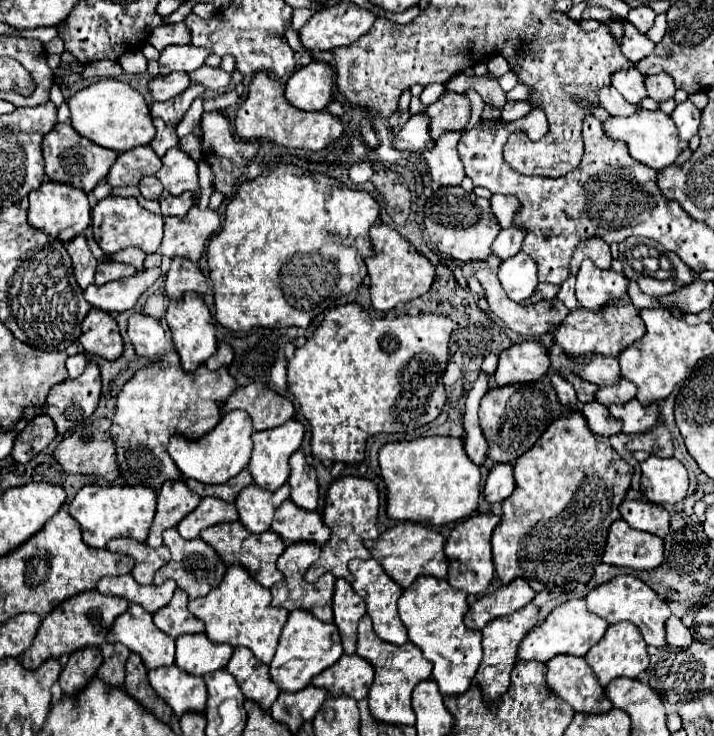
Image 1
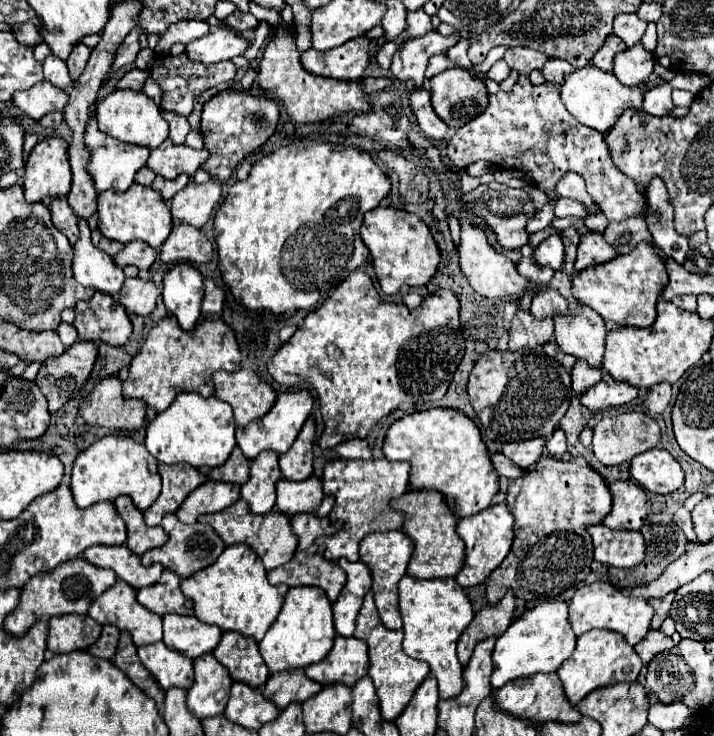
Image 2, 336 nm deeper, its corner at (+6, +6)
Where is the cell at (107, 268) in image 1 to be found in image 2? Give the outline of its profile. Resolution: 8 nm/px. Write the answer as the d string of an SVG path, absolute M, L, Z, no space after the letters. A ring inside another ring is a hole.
M132 240L130 244L124 246L122 252L118 252L118 254L114 256L114 260L116 260L118 266L122 266L122 268L124 268L126 264L134 264L134 266L138 266L140 270L148 270L148 268L154 264L156 256L158 256L158 250L150 248L150 246L148 246L146 242L142 242L142 240Z

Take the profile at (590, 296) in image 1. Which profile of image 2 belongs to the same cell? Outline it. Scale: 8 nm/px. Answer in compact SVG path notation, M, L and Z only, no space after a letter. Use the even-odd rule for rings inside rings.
M588 232L582 236L580 246L578 246L578 258L574 268L580 272L588 266L604 264L606 260L612 260L616 256L612 244L606 244L602 232Z

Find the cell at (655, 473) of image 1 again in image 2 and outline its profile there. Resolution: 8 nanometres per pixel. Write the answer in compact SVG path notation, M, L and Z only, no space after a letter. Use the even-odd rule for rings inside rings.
M654 448L632 458L632 478L654 494L676 492L684 484L684 472L668 450Z

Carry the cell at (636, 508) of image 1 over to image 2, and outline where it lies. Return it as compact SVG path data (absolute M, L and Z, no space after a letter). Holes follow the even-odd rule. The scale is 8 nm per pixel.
M612 482L612 510L602 524L614 530L640 530L646 520L646 492L634 482Z

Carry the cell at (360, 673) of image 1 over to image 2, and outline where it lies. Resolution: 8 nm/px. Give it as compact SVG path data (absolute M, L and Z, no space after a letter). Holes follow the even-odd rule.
M354 636L334 638L334 648L330 654L316 662L306 666L306 676L314 682L326 684L346 684L354 686L362 676L368 672L368 646L364 640L358 640Z

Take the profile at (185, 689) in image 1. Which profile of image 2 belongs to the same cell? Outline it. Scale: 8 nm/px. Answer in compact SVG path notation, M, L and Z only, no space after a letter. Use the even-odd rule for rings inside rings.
M164 642L140 646L138 656L164 690L168 690L172 686L178 686L184 690L190 688L190 684L194 680L190 658L166 648Z

